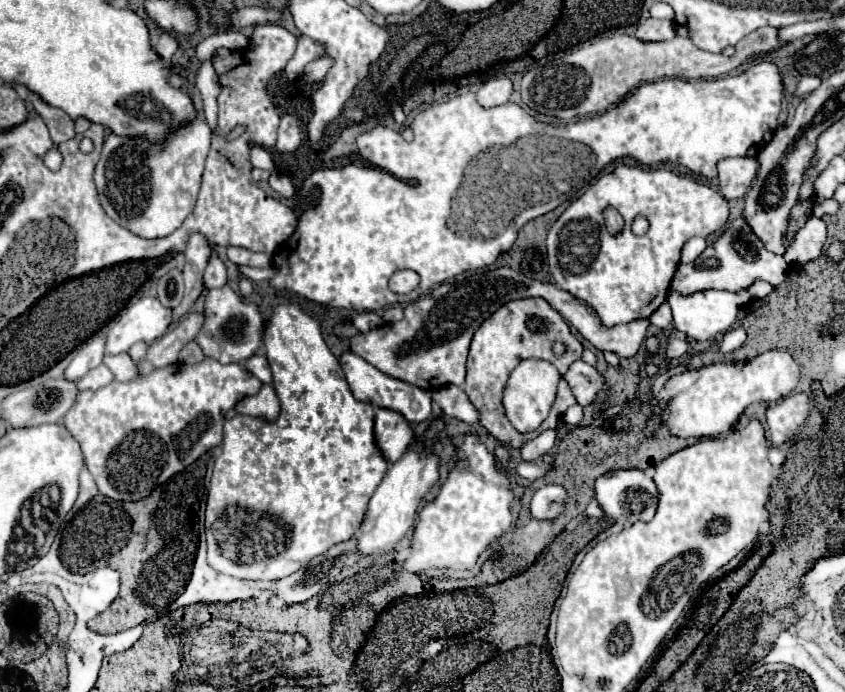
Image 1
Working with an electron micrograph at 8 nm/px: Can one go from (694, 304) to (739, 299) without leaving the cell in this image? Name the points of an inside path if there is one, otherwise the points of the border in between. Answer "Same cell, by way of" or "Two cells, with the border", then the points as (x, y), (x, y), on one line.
Same cell, by way of (704, 312), (724, 303)

